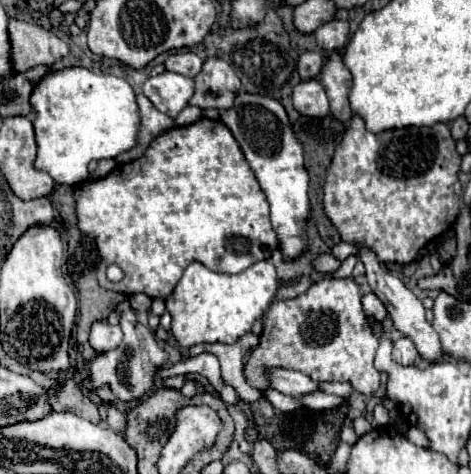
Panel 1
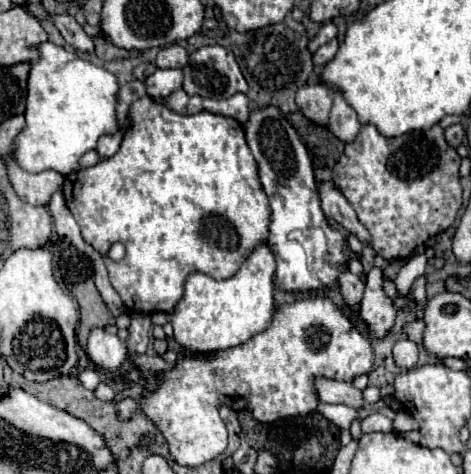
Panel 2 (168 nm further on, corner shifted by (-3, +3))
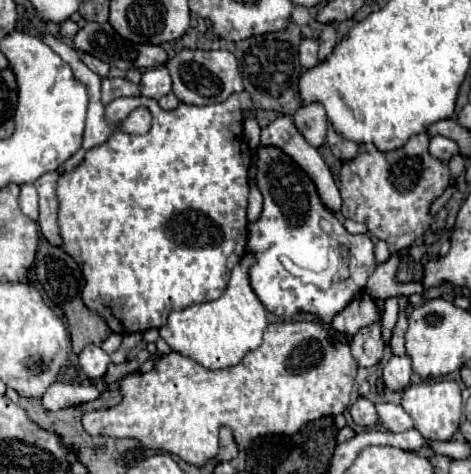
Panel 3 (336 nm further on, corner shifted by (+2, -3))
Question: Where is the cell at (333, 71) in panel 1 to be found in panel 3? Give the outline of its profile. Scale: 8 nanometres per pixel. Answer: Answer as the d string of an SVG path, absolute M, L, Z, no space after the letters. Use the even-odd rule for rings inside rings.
M329 126L329 130L327 130L327 144L329 144L331 152L333 152L339 160L343 160L343 162L355 158L355 154L357 154L357 144L345 140L343 136L339 136L331 126Z

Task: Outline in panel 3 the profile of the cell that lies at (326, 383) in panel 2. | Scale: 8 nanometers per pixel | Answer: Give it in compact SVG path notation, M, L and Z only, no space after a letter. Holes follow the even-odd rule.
M359 398L353 406L351 406L351 416L353 416L353 422L357 426L377 426L379 424L379 416L377 416L377 410L373 406L373 402L369 402L367 398Z

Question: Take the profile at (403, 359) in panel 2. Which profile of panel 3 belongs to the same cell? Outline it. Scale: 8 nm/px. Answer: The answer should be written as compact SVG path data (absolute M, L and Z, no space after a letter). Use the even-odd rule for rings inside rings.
M393 356L383 368L383 382L389 390L403 390L409 386L411 360L409 356Z

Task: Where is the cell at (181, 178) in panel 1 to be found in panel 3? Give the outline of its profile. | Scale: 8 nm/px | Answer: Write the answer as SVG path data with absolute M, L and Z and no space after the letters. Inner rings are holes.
M243 90L239 94L231 94L231 98L227 98L221 104L209 104L209 106L179 104L175 110L163 110L157 104L157 100L145 96L117 98L105 106L105 118L109 124L117 124L123 118L127 118L131 110L141 106L151 112L151 130L147 134L139 136L139 134L127 134L123 130L115 130L107 142L89 148L83 162L75 170L71 170L71 174L65 172L57 180L57 200L59 200L57 224L59 224L59 234L63 238L61 248L79 264L83 272L85 288L81 298L85 306L91 312L97 312L107 322L107 326L117 334L133 334L133 332L145 332L149 328L161 328L167 322L169 312L183 310L191 304L217 300L229 282L233 266L243 258L245 242L247 242L247 198L249 198L247 172L251 164L251 148L243 138L243 120L249 114L253 114L251 94Z

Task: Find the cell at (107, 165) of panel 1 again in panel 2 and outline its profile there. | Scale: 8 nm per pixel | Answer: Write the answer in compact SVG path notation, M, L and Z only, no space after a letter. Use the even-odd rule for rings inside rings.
M116 132L116 136L104 136L104 140L100 140L96 152L100 154L100 158L112 158L118 152L120 142L122 142L122 134L120 132Z

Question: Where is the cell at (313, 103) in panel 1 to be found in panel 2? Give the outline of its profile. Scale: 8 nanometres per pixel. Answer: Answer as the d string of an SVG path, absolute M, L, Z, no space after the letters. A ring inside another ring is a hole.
M322 82L306 84L304 88L298 88L296 104L312 122L326 126L332 108L332 90Z

